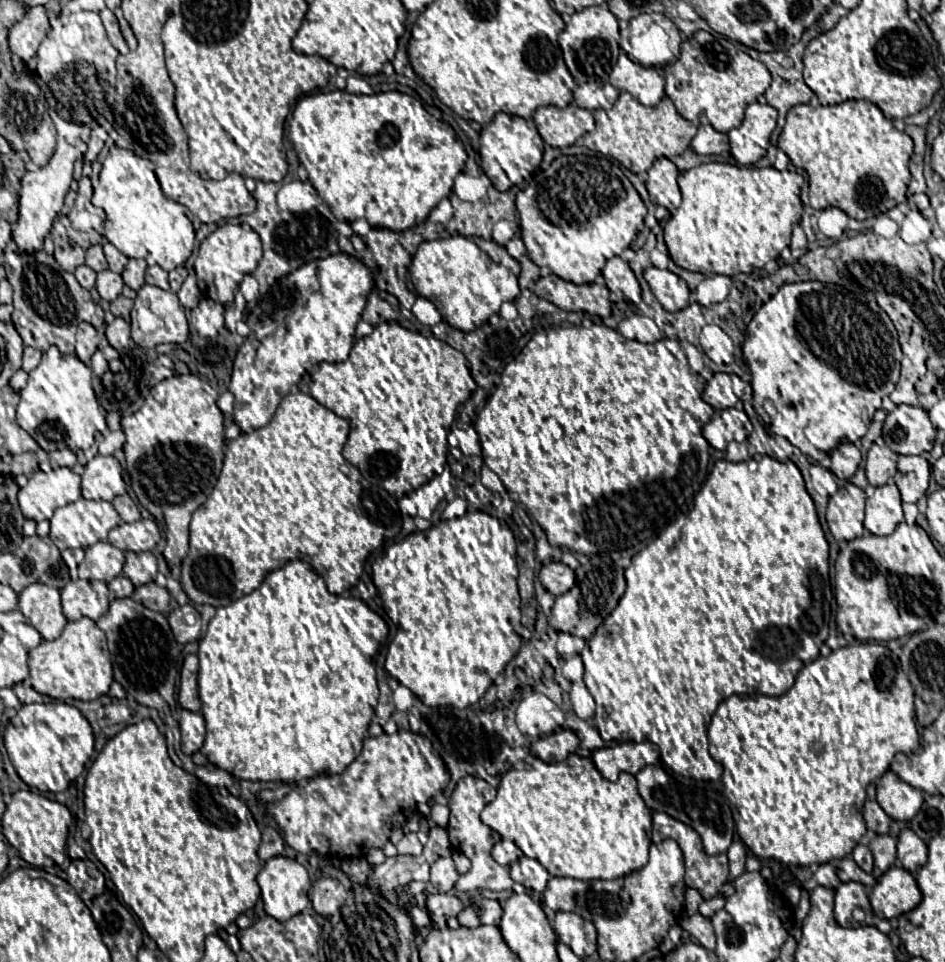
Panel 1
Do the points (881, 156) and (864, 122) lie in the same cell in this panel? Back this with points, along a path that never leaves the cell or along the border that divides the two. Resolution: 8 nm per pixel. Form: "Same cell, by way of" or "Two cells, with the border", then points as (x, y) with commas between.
Same cell, by way of (861, 143)

